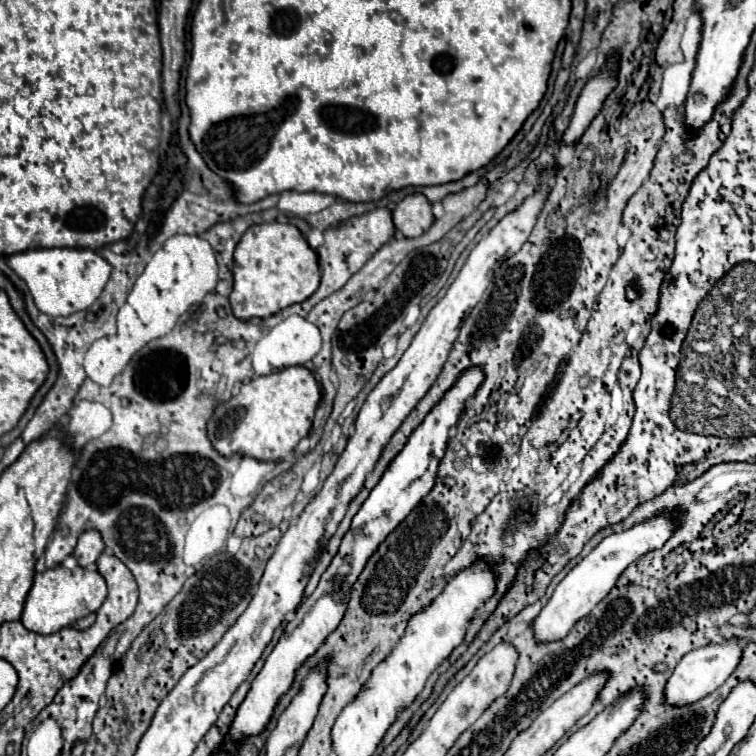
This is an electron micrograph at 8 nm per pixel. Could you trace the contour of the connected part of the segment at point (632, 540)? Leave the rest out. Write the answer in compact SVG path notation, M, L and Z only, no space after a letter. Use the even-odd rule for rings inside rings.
M680 507L674 511L660 511L658 515L636 523L634 527L622 531L622 533L612 533L604 537L556 587L554 595L546 603L546 607L540 611L540 615L534 621L534 633L536 639L540 641L558 641L560 637L568 635L568 629L576 623L576 619L584 617L584 613L590 613L616 585L618 577L624 573L628 565L638 561L650 551L656 551L664 547L664 543L674 535L676 529L680 529Z

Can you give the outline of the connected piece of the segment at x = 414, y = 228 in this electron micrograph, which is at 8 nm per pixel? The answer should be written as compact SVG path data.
M422 193L406 195L392 213L396 229L400 229L406 237L418 237L420 233L428 231L434 223L432 203Z

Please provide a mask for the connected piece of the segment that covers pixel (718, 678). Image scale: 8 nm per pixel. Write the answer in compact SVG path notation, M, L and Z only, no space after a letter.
M738 637L726 639L724 643L708 643L700 649L690 651L682 657L678 667L674 669L672 677L666 683L666 701L670 705L690 705L694 701L700 701L700 697L706 697L708 693L716 691L738 667L742 657L742 641Z

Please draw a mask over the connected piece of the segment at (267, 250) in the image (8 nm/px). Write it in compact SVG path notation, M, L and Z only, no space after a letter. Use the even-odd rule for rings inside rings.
M260 223L252 225L236 245L234 251L233 289L230 305L238 319L270 317L292 303L306 301L320 285L318 255L310 249L292 223Z

